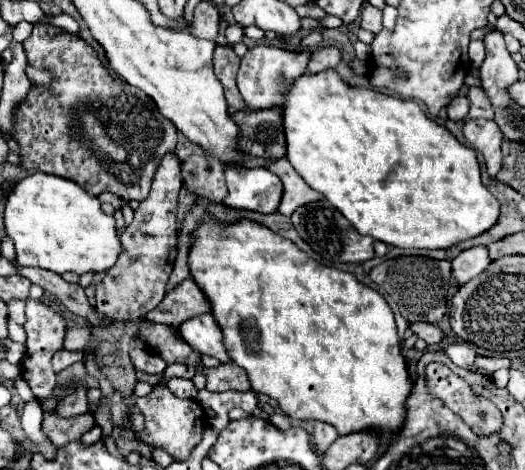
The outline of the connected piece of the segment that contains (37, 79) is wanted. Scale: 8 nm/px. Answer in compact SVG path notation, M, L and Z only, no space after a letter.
M27 66L25 72L27 72L27 78L31 80L33 86L47 86L47 84L51 84L51 80L53 80L53 76L51 76L51 72L47 72L47 68Z

